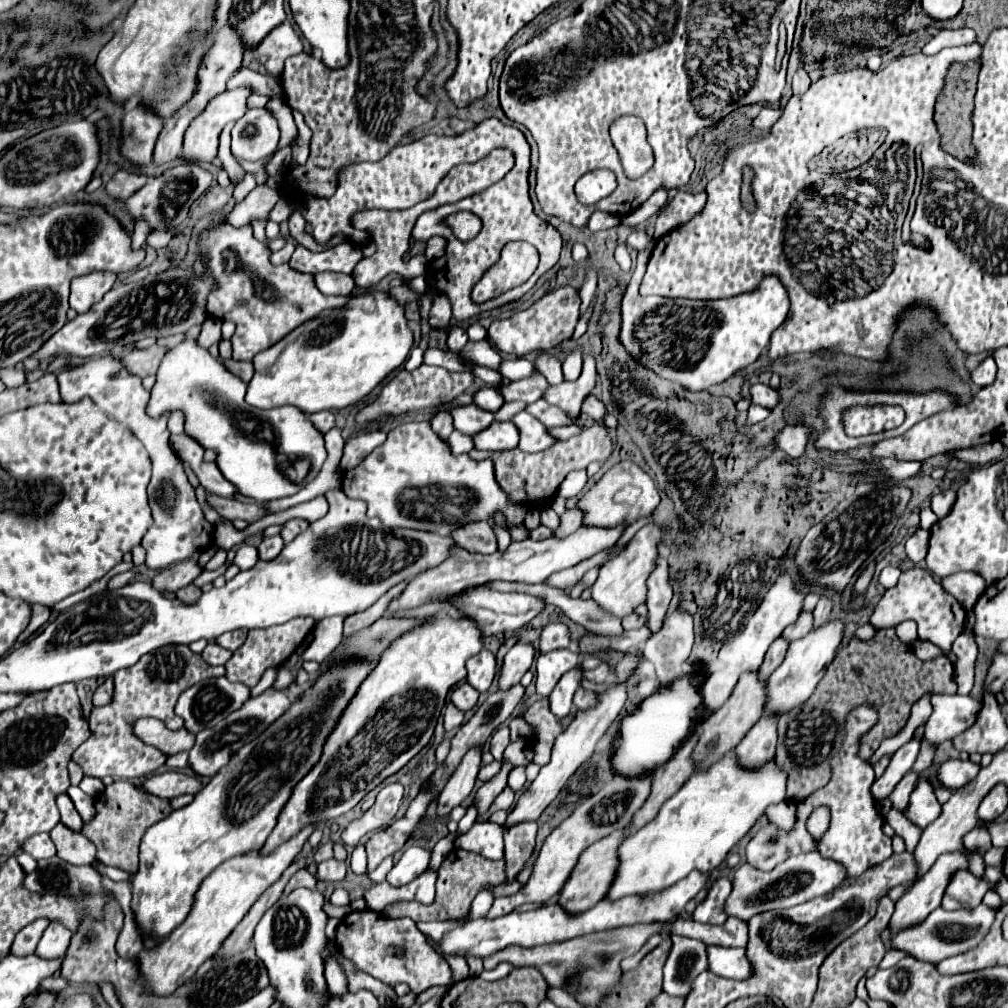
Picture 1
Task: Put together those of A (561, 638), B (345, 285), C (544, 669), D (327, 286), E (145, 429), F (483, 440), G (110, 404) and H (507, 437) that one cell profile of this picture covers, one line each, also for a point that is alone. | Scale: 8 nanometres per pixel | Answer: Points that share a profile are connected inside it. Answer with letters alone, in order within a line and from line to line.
A
B D
C
E G
F H

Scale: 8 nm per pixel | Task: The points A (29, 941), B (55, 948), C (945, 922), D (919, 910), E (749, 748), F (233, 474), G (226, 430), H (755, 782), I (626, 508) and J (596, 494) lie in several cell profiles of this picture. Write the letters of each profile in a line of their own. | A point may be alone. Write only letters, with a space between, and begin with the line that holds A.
A
B
C
D
E
F G
H
I J

